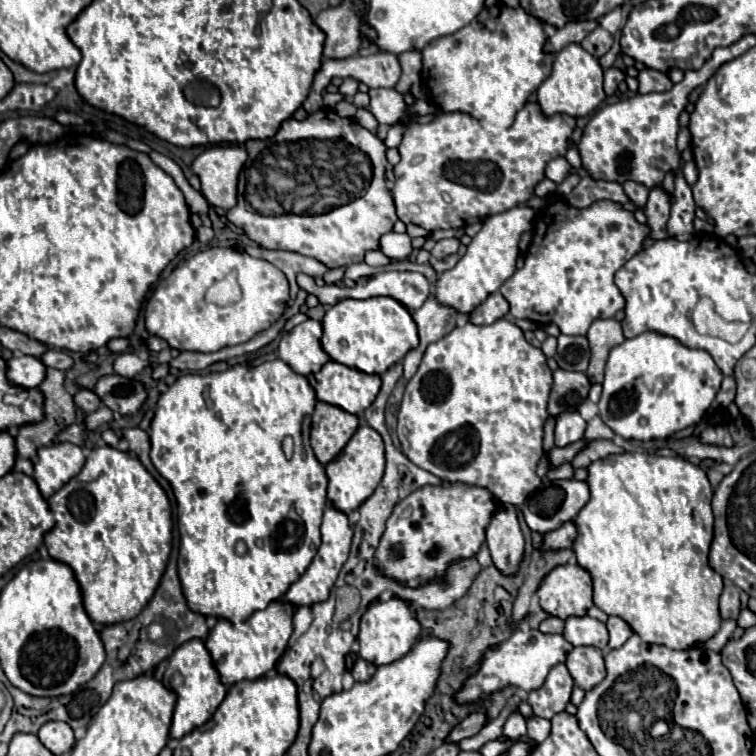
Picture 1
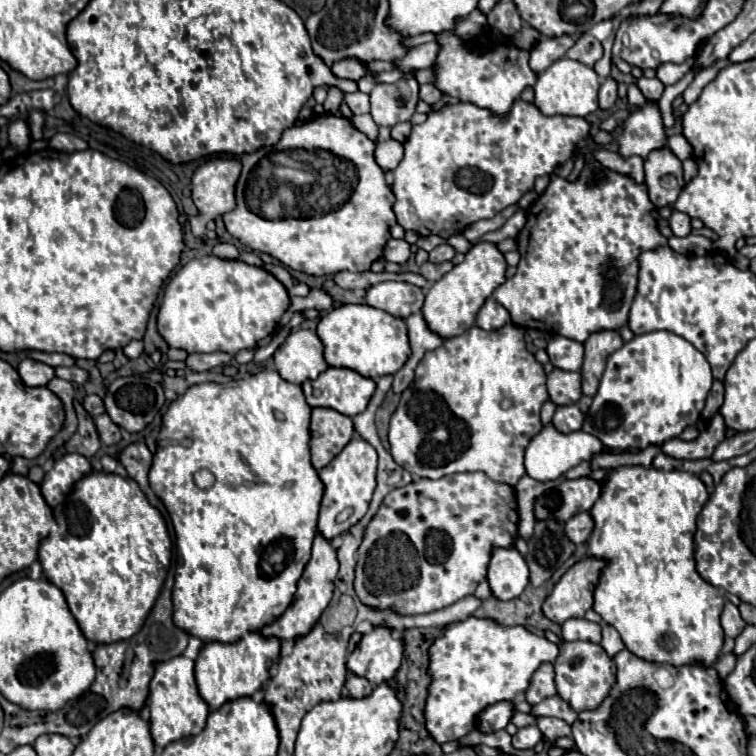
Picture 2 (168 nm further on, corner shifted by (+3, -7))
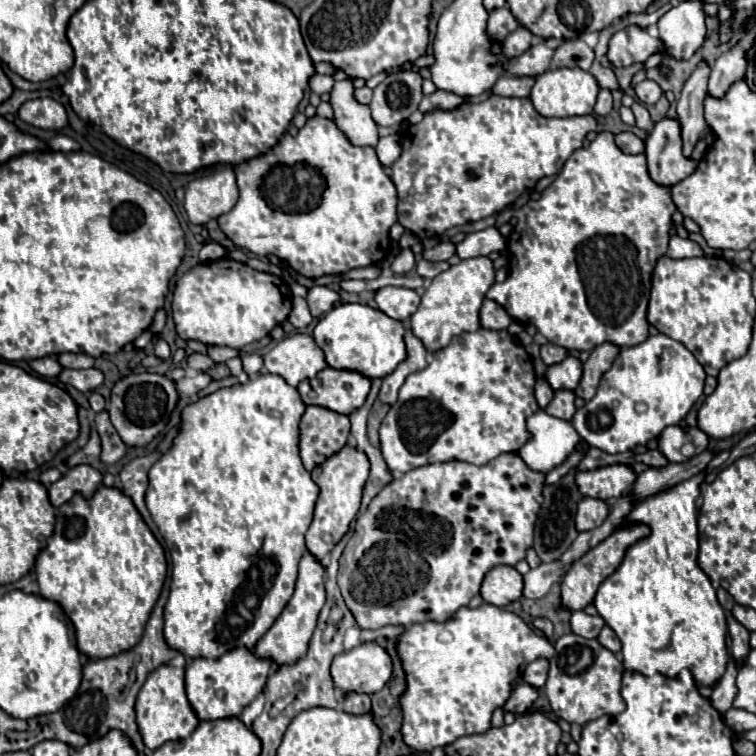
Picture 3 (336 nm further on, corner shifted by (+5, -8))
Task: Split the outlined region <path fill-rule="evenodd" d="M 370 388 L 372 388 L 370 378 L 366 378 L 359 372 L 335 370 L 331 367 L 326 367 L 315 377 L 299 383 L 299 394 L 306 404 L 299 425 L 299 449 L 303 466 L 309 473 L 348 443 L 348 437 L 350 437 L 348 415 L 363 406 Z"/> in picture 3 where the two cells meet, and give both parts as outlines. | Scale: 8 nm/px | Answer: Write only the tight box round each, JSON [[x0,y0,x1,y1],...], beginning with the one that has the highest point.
[[298,367,370,415],[299,405,350,473]]

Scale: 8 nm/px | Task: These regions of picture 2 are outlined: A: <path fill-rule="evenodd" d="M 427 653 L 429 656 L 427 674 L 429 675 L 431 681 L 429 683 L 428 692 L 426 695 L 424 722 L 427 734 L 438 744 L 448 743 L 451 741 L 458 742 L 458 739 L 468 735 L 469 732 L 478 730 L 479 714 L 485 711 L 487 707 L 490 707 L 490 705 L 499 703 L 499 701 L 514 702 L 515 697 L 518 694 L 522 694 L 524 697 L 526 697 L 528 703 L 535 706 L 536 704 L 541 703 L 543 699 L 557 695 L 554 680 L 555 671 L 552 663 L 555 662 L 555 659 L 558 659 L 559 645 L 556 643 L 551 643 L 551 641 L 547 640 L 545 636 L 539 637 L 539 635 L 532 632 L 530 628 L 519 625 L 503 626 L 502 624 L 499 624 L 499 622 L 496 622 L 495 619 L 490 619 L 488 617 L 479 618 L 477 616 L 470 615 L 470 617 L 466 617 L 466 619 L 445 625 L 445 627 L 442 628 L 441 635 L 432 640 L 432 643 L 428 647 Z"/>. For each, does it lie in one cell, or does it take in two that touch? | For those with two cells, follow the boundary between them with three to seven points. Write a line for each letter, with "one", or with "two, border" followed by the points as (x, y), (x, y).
A: two, border (551, 663), (545, 661), (537, 668), (530, 676), (523, 694)

